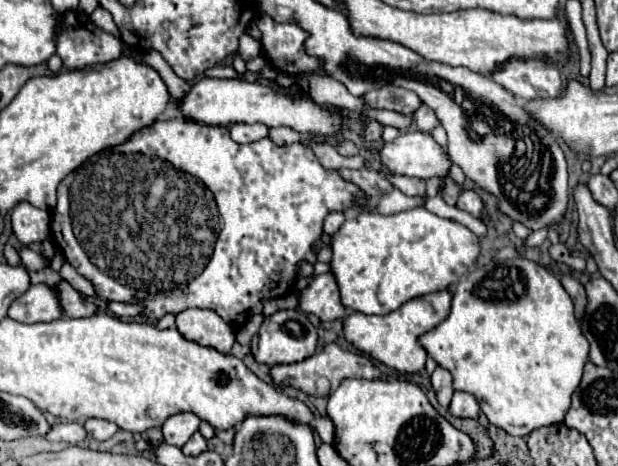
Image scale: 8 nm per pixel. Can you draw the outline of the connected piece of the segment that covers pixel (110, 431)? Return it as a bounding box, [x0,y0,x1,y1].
[84,419,120,441]

